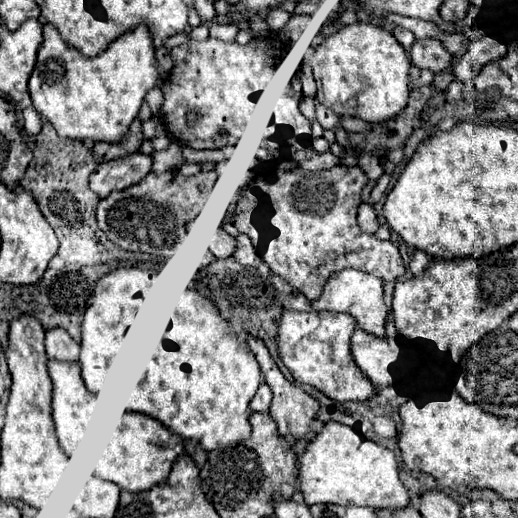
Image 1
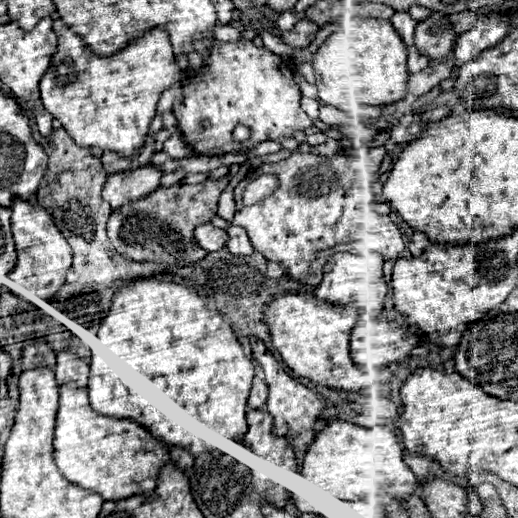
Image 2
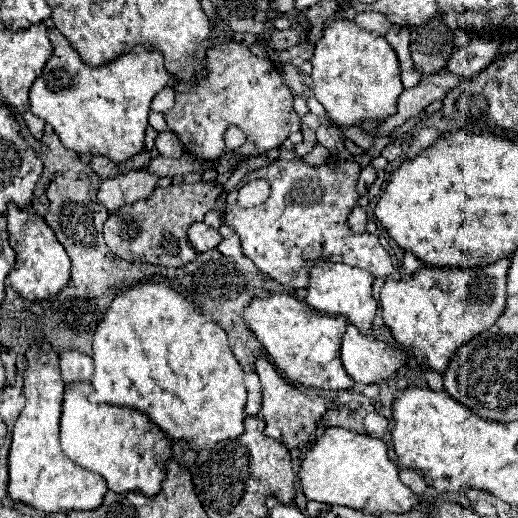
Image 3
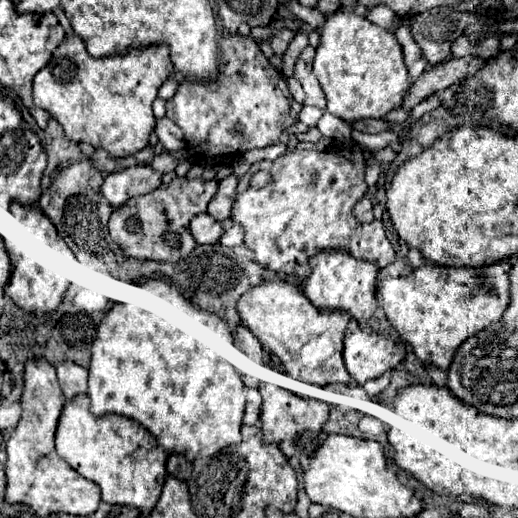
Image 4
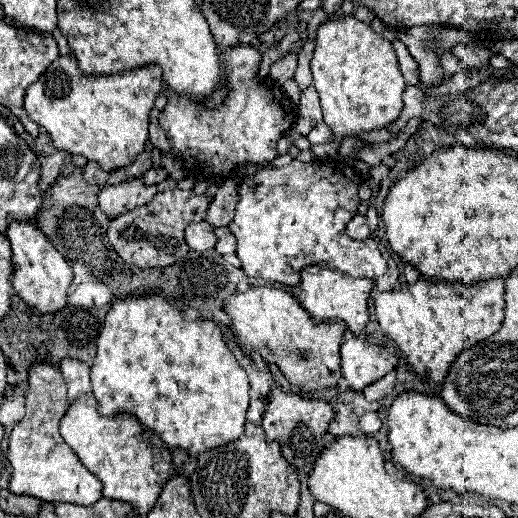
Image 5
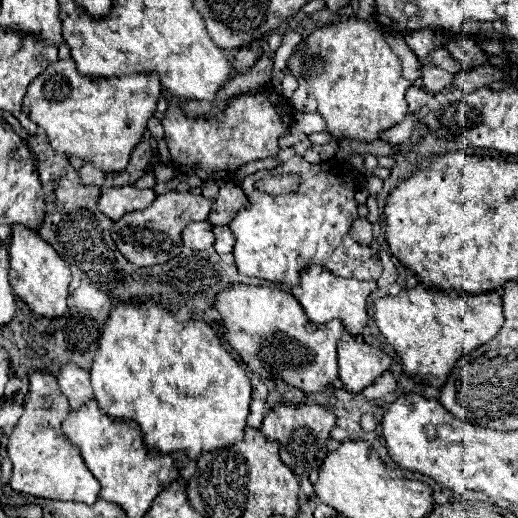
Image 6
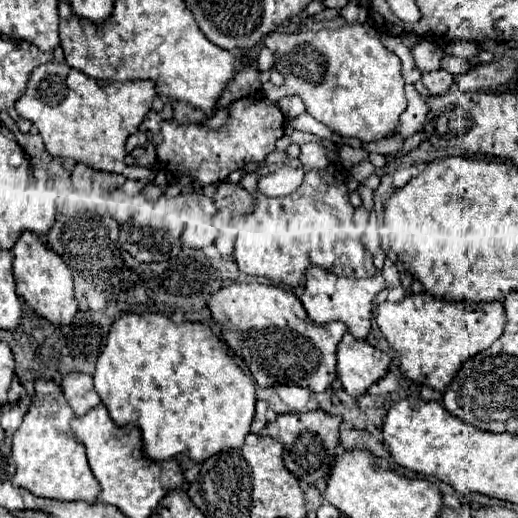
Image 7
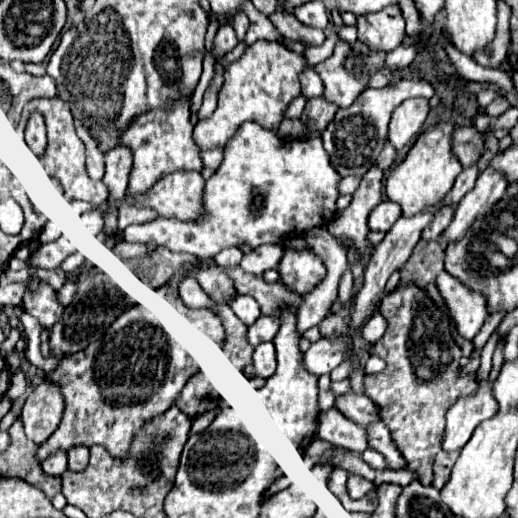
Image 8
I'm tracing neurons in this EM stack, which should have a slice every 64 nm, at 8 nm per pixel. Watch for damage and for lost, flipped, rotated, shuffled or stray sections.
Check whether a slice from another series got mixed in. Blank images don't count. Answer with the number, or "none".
8

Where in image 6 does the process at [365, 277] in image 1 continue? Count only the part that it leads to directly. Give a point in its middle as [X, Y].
[325, 297]

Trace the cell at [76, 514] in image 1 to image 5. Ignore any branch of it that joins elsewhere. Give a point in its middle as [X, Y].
[42, 466]

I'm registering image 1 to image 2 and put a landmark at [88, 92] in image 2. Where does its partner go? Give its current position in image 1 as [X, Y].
[73, 92]

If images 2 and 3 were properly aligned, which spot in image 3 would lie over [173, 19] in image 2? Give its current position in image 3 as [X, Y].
[162, 29]

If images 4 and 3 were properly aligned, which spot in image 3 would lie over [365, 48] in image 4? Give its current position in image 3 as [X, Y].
[362, 54]

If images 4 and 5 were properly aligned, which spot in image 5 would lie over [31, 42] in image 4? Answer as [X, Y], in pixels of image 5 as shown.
[25, 55]

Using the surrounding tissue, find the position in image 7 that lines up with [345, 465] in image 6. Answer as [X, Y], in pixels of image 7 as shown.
[349, 465]

